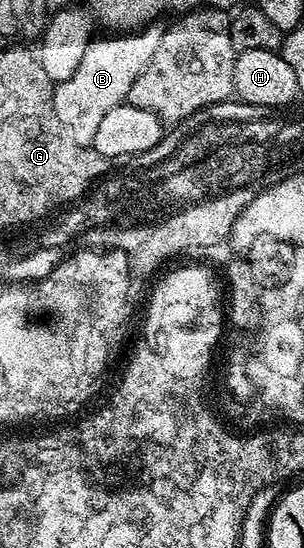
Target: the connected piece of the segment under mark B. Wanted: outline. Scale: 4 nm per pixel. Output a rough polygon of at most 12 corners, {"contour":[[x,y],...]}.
{"contour":[[164,27],[88,46],[53,92],[57,120],[90,144],[145,72]]}

